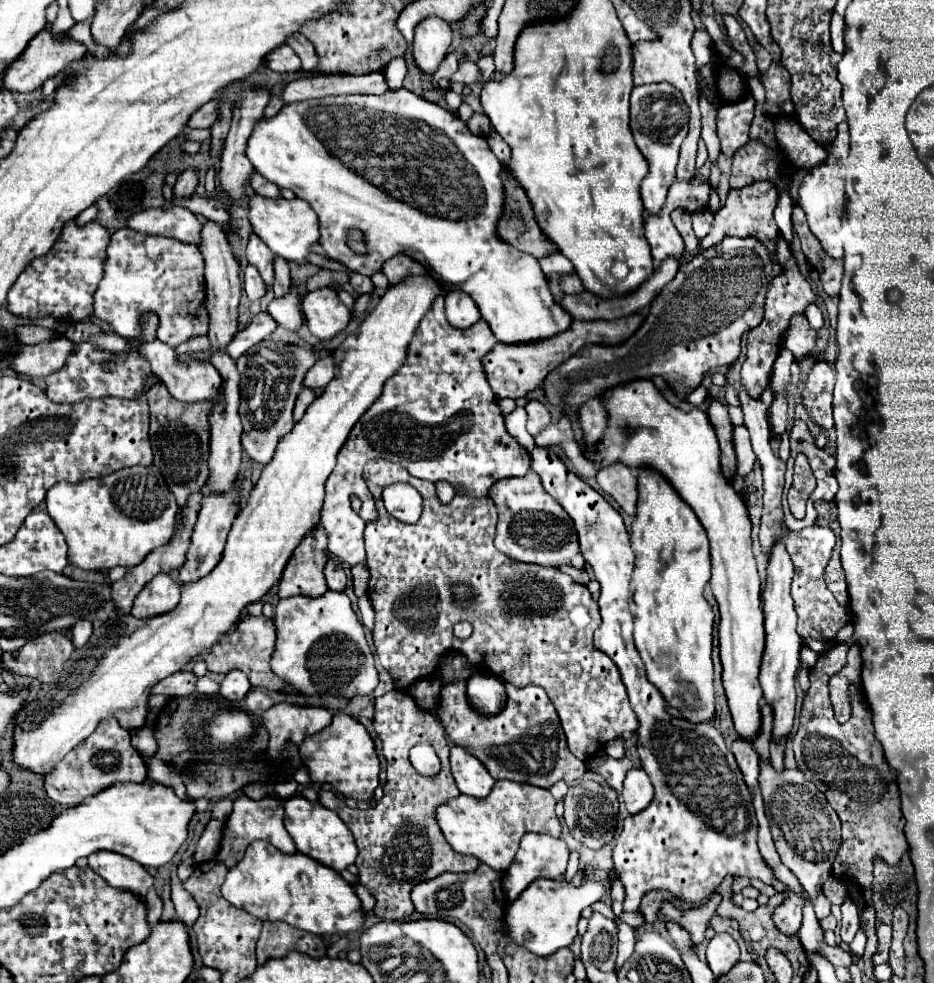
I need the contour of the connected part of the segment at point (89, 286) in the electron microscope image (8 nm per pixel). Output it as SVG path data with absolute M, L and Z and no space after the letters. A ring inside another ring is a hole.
M69 220L53 248L45 256L31 260L19 274L9 290L7 310L27 320L41 320L47 316L65 324L87 320L93 314L93 294L103 280L109 240L109 230L97 220L85 226L77 226L75 220Z

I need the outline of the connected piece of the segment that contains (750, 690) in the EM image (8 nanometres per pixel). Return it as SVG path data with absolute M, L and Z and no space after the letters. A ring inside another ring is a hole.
M633 380L623 384L621 388L613 388L613 392L605 392L607 408L611 408L611 428L603 438L603 456L599 458L599 468L623 462L631 468L647 466L661 472L679 492L679 496L693 508L699 522L703 524L709 546L711 546L711 580L709 586L713 596L719 604L719 648L721 648L721 662L723 662L723 686L729 700L731 716L735 722L735 730L739 738L751 742L759 734L761 714L759 714L759 700L763 698L759 686L759 664L761 654L765 648L765 632L763 632L763 612L761 612L761 582L757 574L757 564L751 552L751 520L747 514L747 506L743 498L733 490L733 486L725 480L719 472L719 444L715 438L715 430L707 418L707 414L699 408L689 412L675 408L665 400L665 396L655 388L651 380Z

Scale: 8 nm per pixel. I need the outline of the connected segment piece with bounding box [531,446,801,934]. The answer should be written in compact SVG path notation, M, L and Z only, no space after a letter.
M535 448L531 452L531 468L541 476L543 488L547 494L551 494L571 516L577 536L579 536L579 546L583 552L583 558L591 566L597 582L601 584L601 596L599 596L599 610L601 610L601 626L595 632L595 646L605 652L619 668L621 678L625 682L629 702L633 712L637 714L639 728L637 728L637 754L641 760L641 768L649 774L651 784L655 788L655 798L645 808L643 812L635 816L627 816L623 820L623 832L617 838L617 844L613 848L613 864L615 864L615 874L625 886L625 902L623 910L625 912L635 912L641 896L649 890L667 890L671 892L677 900L685 904L699 904L707 896L715 892L715 888L723 882L725 876L749 876L749 878L759 878L765 884L771 884L777 892L787 894L787 900L775 908L773 920L777 928L785 934L797 934L801 926L801 898L793 892L789 892L777 878L773 878L771 868L765 864L763 856L759 854L757 848L757 820L755 820L755 810L751 806L751 794L747 784L743 782L743 774L739 772L739 766L731 754L731 750L725 746L723 736L711 722L701 722L693 724L687 720L677 720L667 712L667 702L661 696L661 692L647 680L643 662L639 658L637 648L633 646L633 616L629 612L629 600L631 600L631 570L633 570L633 550L629 542L627 528L623 524L621 514L599 494L595 492L589 484L579 480L573 472L565 468L565 464L553 454L543 448Z

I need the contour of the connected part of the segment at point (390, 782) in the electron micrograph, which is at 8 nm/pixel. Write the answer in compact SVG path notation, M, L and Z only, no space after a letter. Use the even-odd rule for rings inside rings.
M391 690L385 696L375 698L373 728L383 742L383 756L387 760L387 782L383 786L383 792L385 792L383 798L371 810L353 810L353 808L343 808L343 798L339 798L335 792L319 790L319 802L323 806L335 810L355 838L355 844L359 848L359 856L355 862L355 866L359 868L359 884L369 888L369 892L375 896L375 900L377 900L377 904L373 908L375 916L385 918L385 920L405 920L407 916L411 916L415 912L411 898L409 898L409 892L417 882L427 880L427 878L435 878L441 872L471 872L479 866L479 862L473 856L463 856L463 854L453 852L453 848L443 840L439 826L435 824L433 810L439 804L443 804L445 800L459 796L459 790L457 790L455 780L453 780L451 770L449 770L449 748L451 748L451 744L449 744L445 728L437 720L437 716L431 716L429 712L419 712L419 708L415 708L415 704L407 692ZM419 742L431 744L435 748L439 760L441 760L441 772L433 778L421 776L413 768L413 764L409 762L409 750Z

